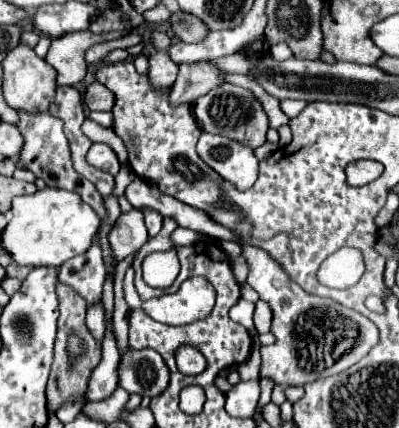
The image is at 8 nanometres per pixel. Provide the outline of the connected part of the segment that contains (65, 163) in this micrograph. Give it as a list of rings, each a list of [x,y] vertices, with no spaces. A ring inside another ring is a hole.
[[[18,111],[18,129],[24,135],[24,147],[20,151],[20,159],[26,169],[30,169],[36,177],[44,179],[48,187],[62,187],[68,191],[78,191],[84,203],[90,203],[98,211],[98,215],[104,219],[106,209],[104,209],[104,197],[96,191],[96,187],[78,175],[70,163],[70,147],[66,143],[66,135],[62,131],[62,121],[58,117],[52,117],[50,113],[28,113],[28,111]]]

